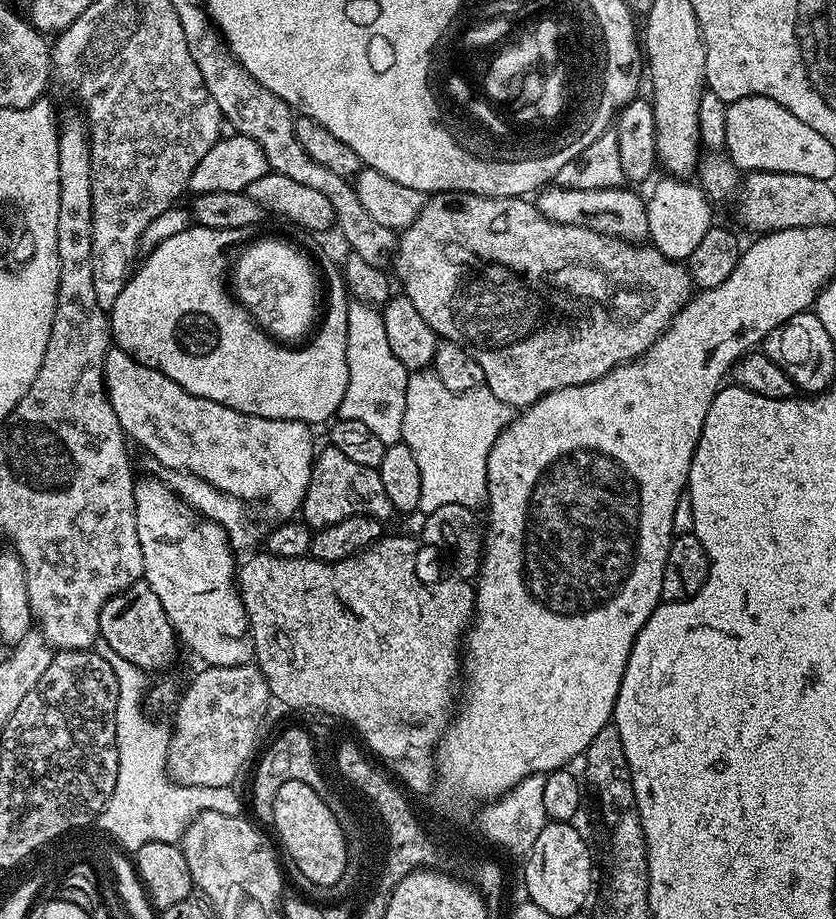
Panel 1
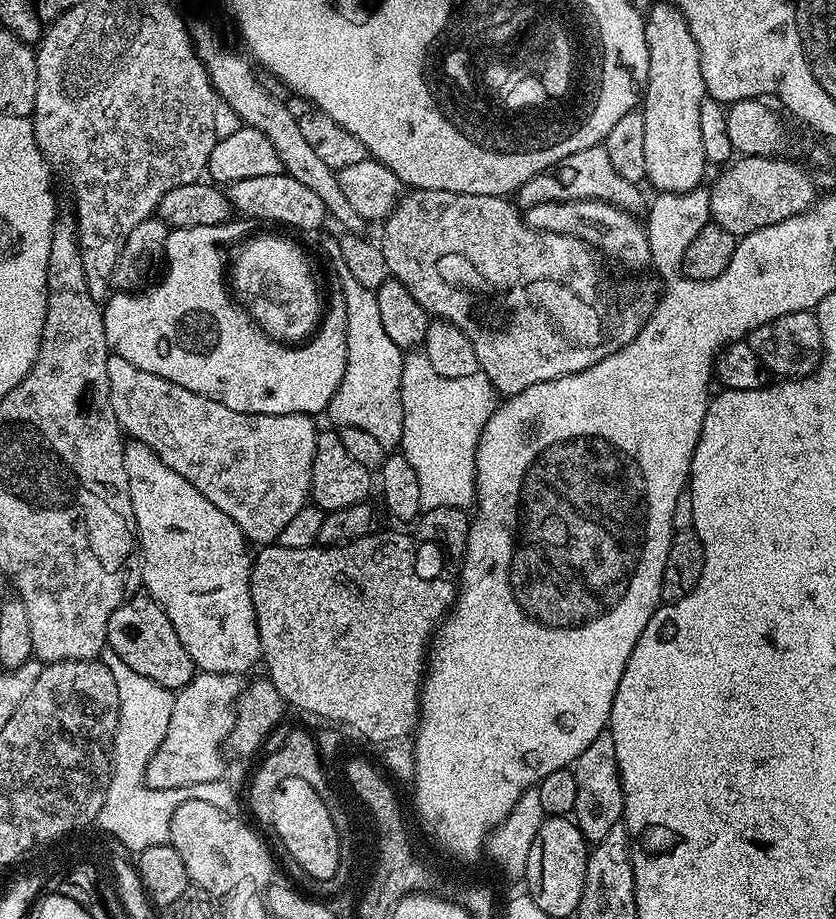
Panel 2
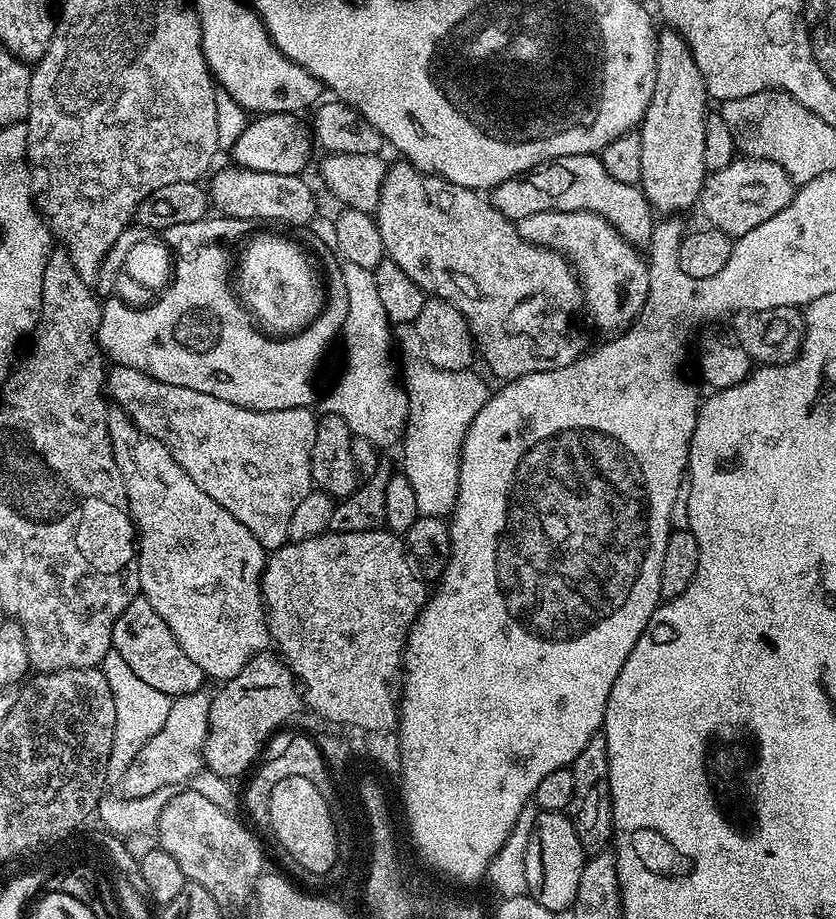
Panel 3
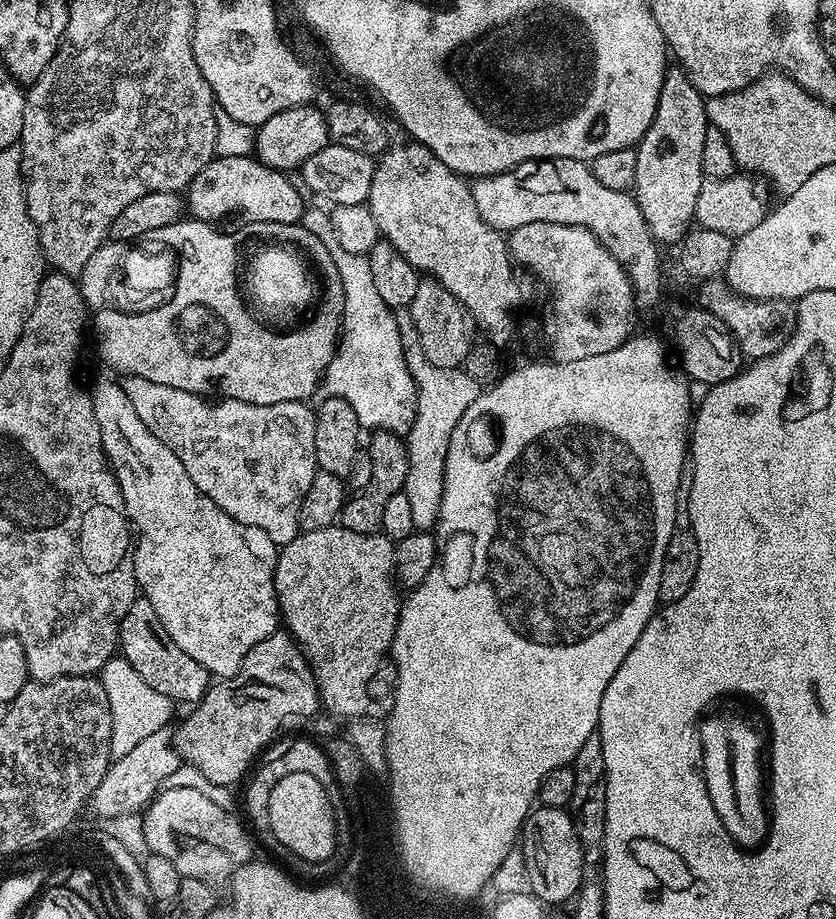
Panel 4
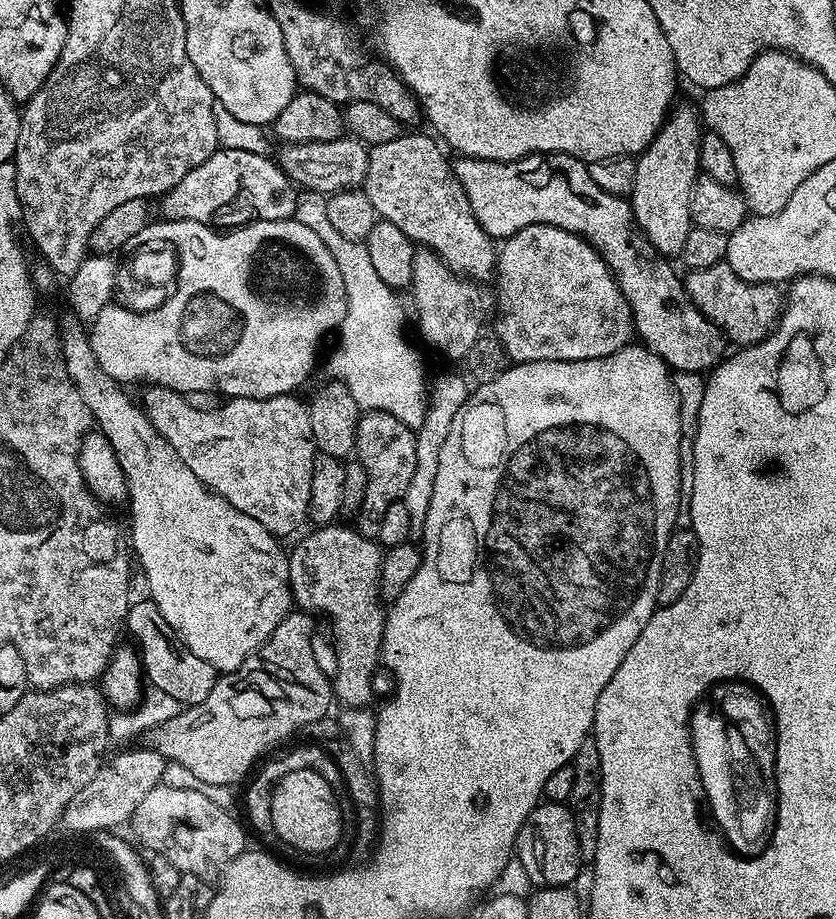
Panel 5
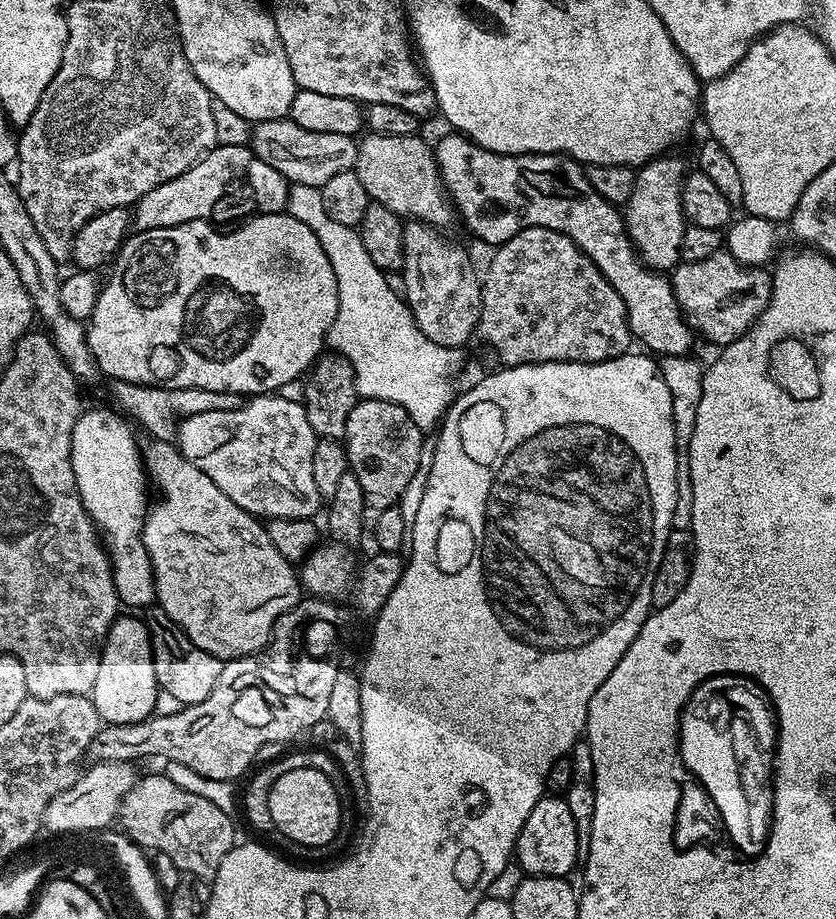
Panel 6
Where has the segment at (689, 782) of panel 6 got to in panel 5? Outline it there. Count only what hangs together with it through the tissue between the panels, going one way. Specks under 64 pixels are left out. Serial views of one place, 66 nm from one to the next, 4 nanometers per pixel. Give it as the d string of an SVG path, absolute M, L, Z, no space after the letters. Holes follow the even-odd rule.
M720 676L720 680L704 684L704 688L696 692L696 700L688 704L688 716L684 716L684 732L688 732L688 756L692 756L692 772L696 772L696 824L700 824L700 828L704 828L708 836L713 836L716 844L720 844L720 848L724 848L724 852L727 856L732 856L732 860L740 860L740 864L752 864L752 860L764 860L764 856L772 852L772 844L776 844L776 832L780 832L780 735L772 735L772 824L768 824L768 840L760 843L756 852L744 852L744 848L740 848L740 844L736 844L736 840L728 836L728 828L720 824L720 816L716 816L716 804L712 804L712 796L708 796L708 784L704 784L704 772L700 772L700 756L696 756L696 712L700 712L704 704L708 704L708 696L712 696L716 688L748 688L752 696L761 696L756 680L748 680L748 676Z

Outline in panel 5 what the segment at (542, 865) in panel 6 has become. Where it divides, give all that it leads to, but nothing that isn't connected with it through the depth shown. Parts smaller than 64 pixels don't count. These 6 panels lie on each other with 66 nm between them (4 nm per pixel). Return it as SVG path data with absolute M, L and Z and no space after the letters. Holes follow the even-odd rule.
M541 802L526 818L516 839L514 856L521 860L531 883L540 888L567 888L575 885L582 861L578 850L572 809L567 803Z

